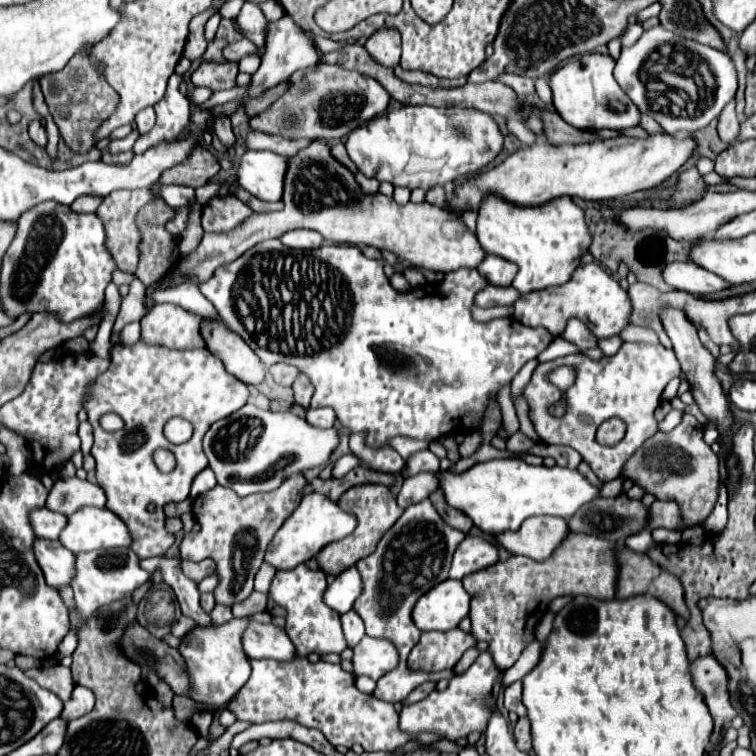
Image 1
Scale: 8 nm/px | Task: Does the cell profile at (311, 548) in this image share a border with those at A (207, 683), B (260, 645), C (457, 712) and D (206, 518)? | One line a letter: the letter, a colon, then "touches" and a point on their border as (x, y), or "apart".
A: apart
B: apart
C: apart
D: touches (280, 527)

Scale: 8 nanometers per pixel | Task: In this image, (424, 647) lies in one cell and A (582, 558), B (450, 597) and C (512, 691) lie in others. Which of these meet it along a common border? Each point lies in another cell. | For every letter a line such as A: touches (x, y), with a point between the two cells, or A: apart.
A: touches (473, 637)
B: touches (440, 630)
C: apart

